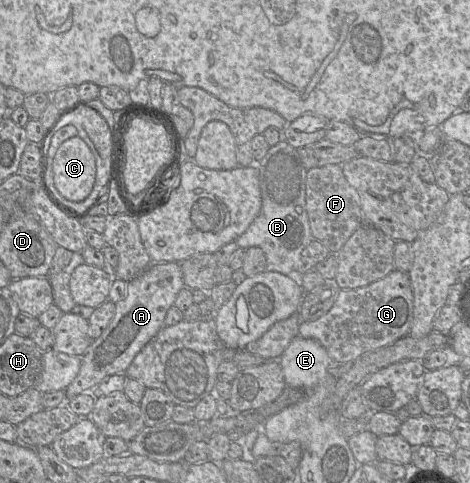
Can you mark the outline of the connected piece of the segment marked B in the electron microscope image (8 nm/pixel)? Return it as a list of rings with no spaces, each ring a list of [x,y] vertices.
[[[286,141],[270,147],[265,157],[255,162],[259,170],[262,207],[259,215],[248,229],[237,238],[239,248],[260,247],[263,249],[267,264],[266,271],[295,275],[295,264],[302,251],[312,242],[308,215],[306,213],[306,175],[297,149]]]

